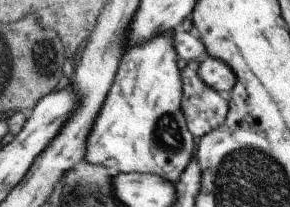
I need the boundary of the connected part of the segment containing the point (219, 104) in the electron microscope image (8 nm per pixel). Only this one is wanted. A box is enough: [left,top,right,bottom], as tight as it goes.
[180,62,229,137]

